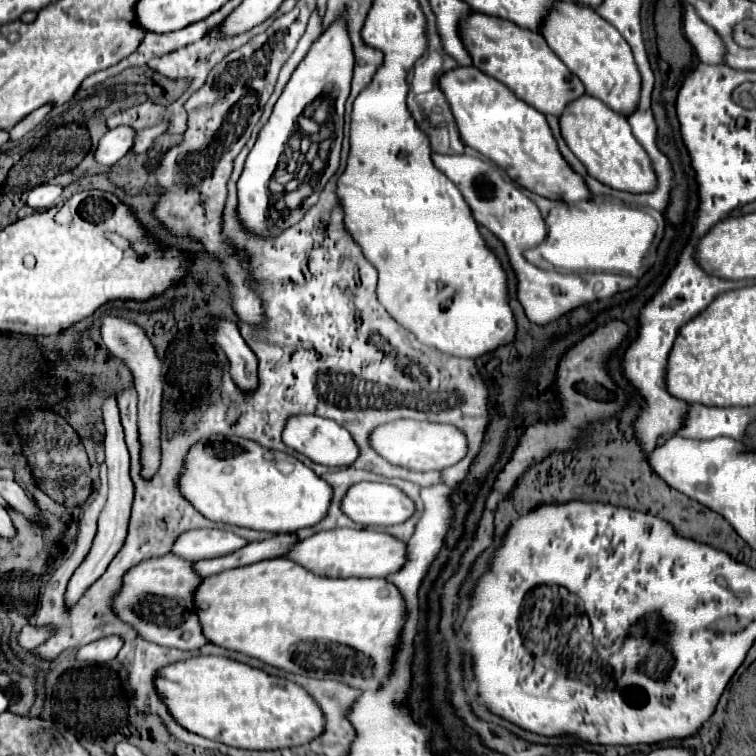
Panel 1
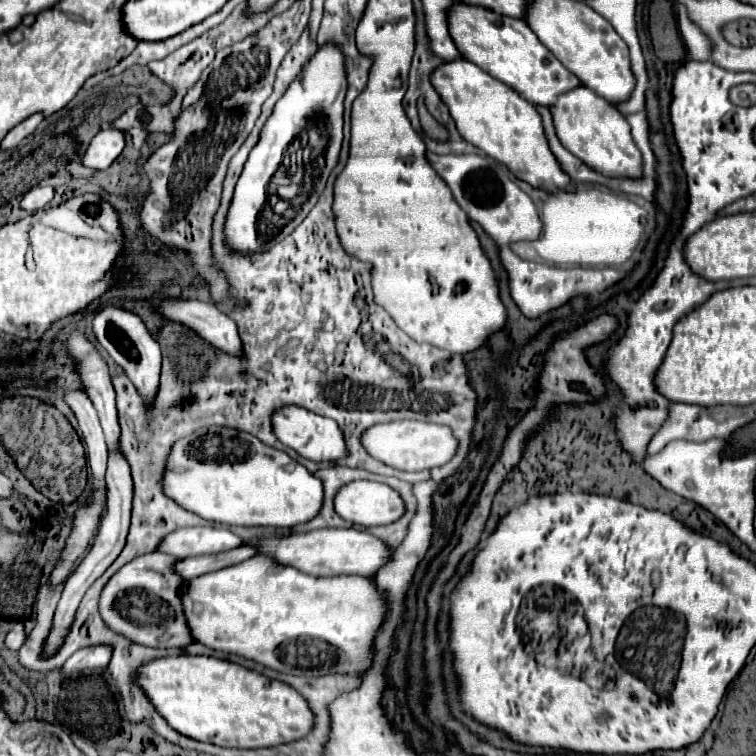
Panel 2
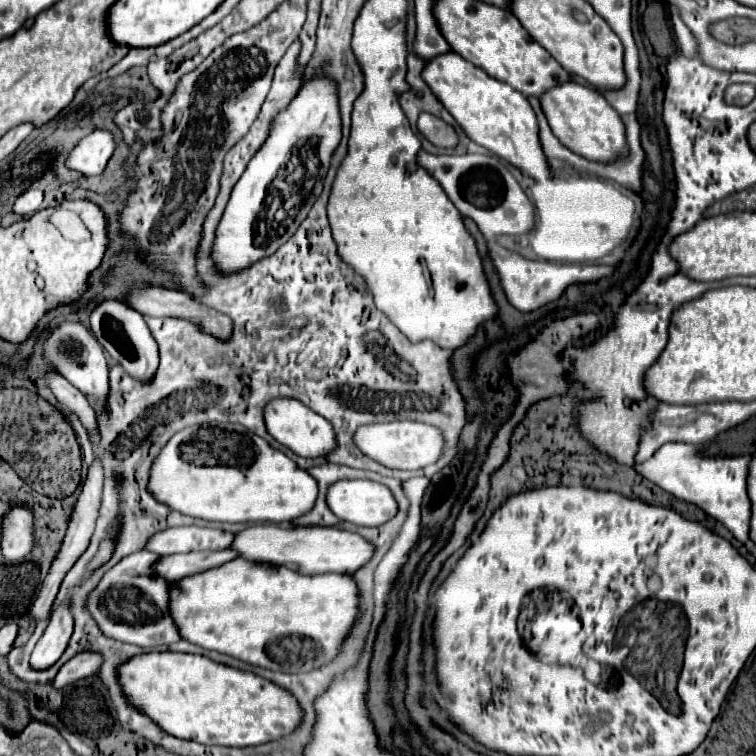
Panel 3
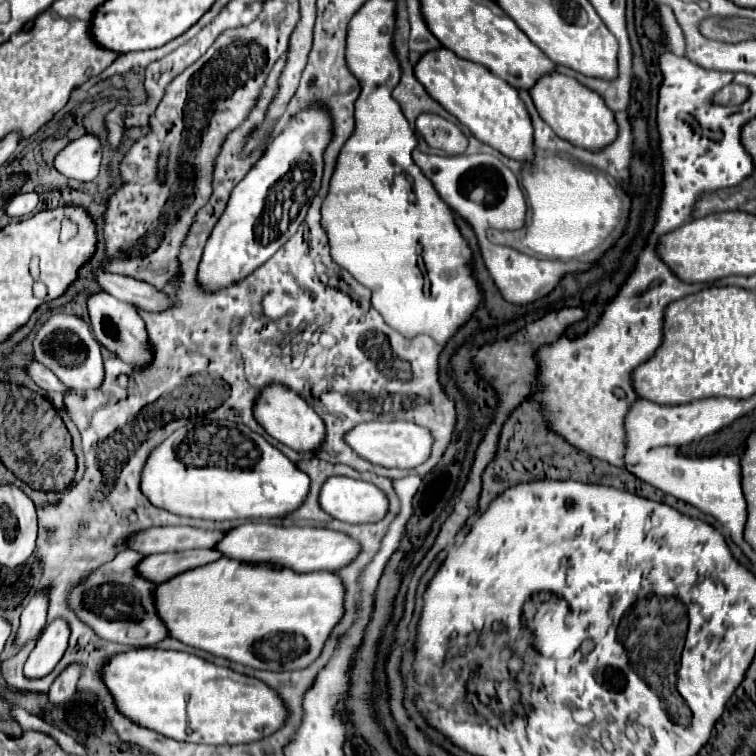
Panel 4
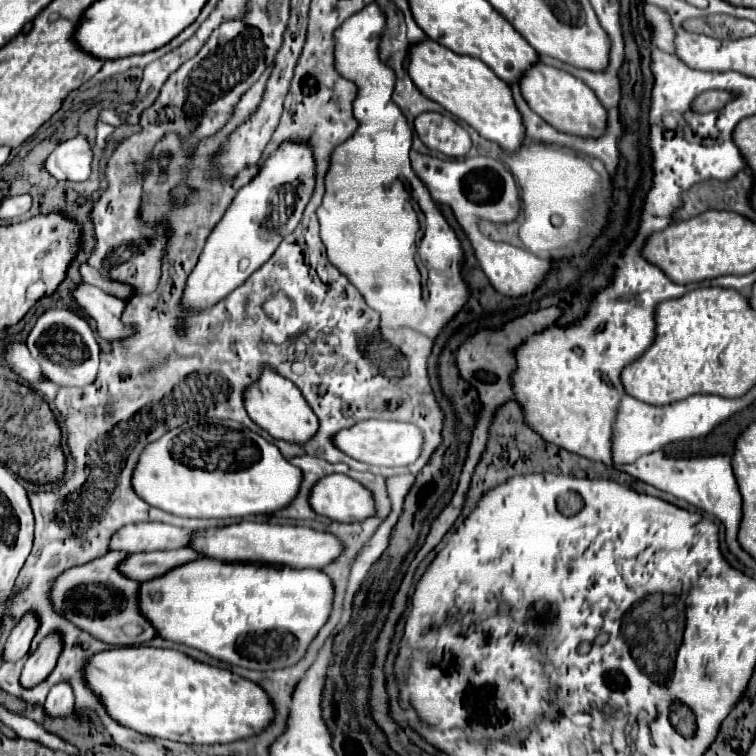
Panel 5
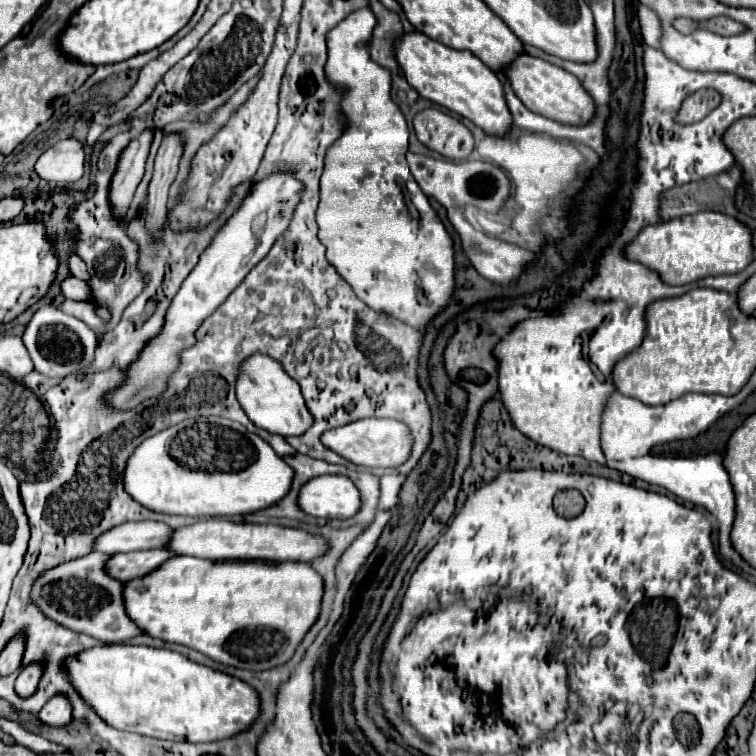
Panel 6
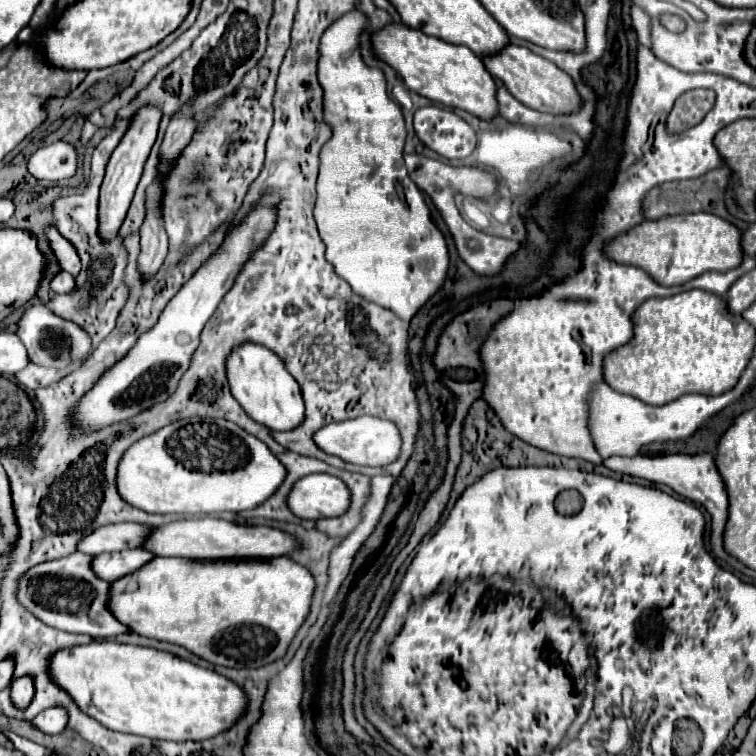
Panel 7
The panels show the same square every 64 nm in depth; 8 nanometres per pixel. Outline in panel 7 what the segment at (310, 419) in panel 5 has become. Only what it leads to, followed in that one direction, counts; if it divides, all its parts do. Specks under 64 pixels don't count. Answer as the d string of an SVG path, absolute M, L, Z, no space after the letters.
M244 342L232 348L226 360L226 376L232 396L248 412L252 420L272 430L292 430L304 418L304 402L298 382L290 376L276 352L256 342Z

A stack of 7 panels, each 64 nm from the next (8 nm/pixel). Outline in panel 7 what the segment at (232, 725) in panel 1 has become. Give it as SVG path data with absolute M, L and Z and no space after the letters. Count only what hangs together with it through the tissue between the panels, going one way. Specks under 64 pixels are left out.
M112 640L90 642L84 646L72 646L58 650L48 662L50 680L64 690L72 700L86 712L90 718L114 732L128 732L146 738L162 740L206 740L224 730L228 730L246 708L244 690L236 684L208 668L200 668L192 662L186 662L170 652L160 652L144 646L128 646Z

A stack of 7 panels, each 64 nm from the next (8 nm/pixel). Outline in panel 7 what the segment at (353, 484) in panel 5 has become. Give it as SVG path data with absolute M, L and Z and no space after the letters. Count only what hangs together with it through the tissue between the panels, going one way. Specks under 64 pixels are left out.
M310 474L292 486L286 504L294 516L304 520L340 516L350 504L350 492L336 476Z

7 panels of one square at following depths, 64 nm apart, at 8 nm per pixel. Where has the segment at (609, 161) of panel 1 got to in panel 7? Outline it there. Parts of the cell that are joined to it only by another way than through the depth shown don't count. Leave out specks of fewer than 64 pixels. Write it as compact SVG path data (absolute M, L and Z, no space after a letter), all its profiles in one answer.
M508 44L500 52L482 58L486 70L492 74L492 78L498 78L504 82L508 92L524 102L526 106L540 110L540 112L552 112L552 114L568 114L574 112L580 106L580 96L572 84L572 78L564 74L556 64L550 60L544 60L542 56L536 56L526 46Z

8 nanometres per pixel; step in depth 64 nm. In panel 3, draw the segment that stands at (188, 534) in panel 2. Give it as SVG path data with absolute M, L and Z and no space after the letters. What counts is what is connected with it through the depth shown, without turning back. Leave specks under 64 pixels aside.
M176 526L166 528L164 532L156 532L156 536L148 540L148 546L144 546L144 550L156 552L158 556L194 550L226 550L232 542L232 536L234 534L216 528Z

